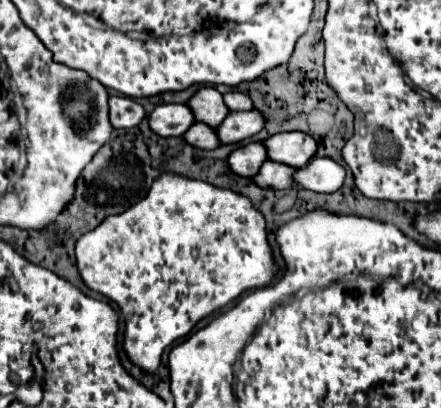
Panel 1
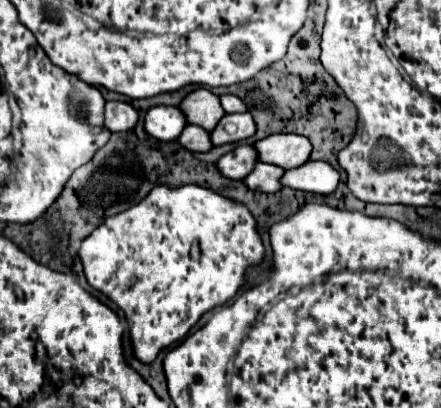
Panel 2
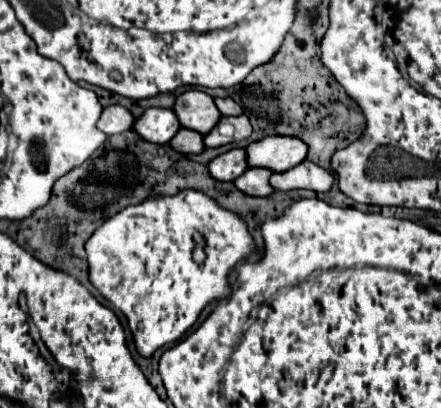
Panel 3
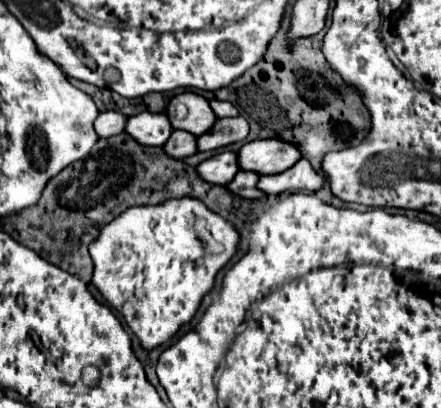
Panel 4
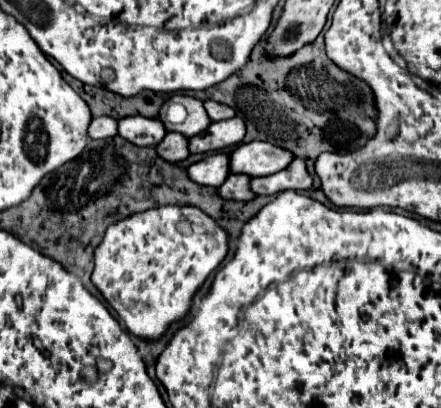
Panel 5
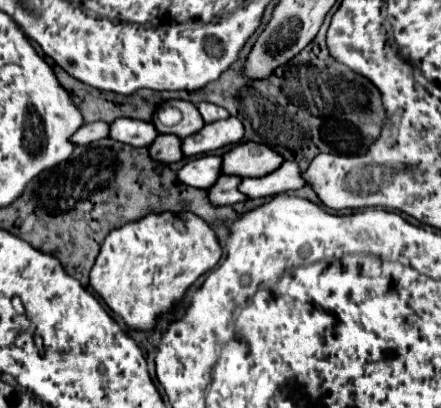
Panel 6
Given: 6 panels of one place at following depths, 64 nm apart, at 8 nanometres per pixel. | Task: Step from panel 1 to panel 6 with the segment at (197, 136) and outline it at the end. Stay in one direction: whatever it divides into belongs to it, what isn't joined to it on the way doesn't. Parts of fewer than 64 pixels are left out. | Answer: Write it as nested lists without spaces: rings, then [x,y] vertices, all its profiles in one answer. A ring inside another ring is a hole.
[[[160,134],[152,146],[150,146],[150,156],[158,162],[164,162],[164,164],[172,164],[172,162],[178,162],[184,158],[184,152],[180,148],[182,140],[174,134]]]

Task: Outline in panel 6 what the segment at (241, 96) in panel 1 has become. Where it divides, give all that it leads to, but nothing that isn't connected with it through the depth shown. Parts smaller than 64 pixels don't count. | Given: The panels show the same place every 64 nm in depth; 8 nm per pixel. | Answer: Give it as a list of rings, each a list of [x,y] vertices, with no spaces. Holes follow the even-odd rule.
[[[200,102],[198,108],[200,108],[200,114],[204,116],[204,122],[206,124],[208,122],[216,122],[216,120],[224,120],[224,118],[230,118],[230,114],[228,114],[226,108],[220,108],[220,106],[212,104],[212,102]]]

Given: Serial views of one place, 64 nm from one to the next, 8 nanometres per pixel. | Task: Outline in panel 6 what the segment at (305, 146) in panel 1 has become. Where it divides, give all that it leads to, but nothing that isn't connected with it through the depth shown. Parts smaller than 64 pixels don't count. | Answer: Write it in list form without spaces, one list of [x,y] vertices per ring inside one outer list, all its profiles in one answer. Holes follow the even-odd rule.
[[[242,142],[228,150],[224,156],[224,174],[236,174],[242,178],[248,176],[266,176],[284,164],[284,156],[268,148],[268,144]]]

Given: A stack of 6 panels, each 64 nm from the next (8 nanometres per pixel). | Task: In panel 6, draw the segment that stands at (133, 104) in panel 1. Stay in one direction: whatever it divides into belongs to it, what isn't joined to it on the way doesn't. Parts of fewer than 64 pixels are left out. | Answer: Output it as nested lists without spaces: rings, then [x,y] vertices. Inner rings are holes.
[[[96,120],[96,122],[84,124],[84,128],[80,128],[80,132],[76,132],[76,136],[72,136],[72,142],[74,144],[90,144],[90,142],[108,138],[108,134],[110,134],[110,124]]]

